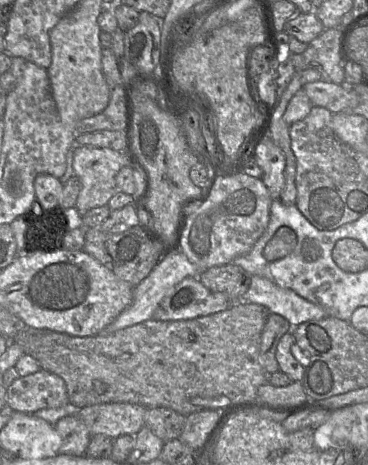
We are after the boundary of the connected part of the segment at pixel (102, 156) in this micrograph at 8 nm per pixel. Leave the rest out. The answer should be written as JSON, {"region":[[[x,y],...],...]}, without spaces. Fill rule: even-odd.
{"region":[[[74,146],[74,176],[78,177],[82,184],[75,206],[79,213],[83,215],[93,208],[108,205],[112,196],[118,192],[115,180],[116,175],[123,167],[130,165],[131,163],[124,152],[109,148]]]}

